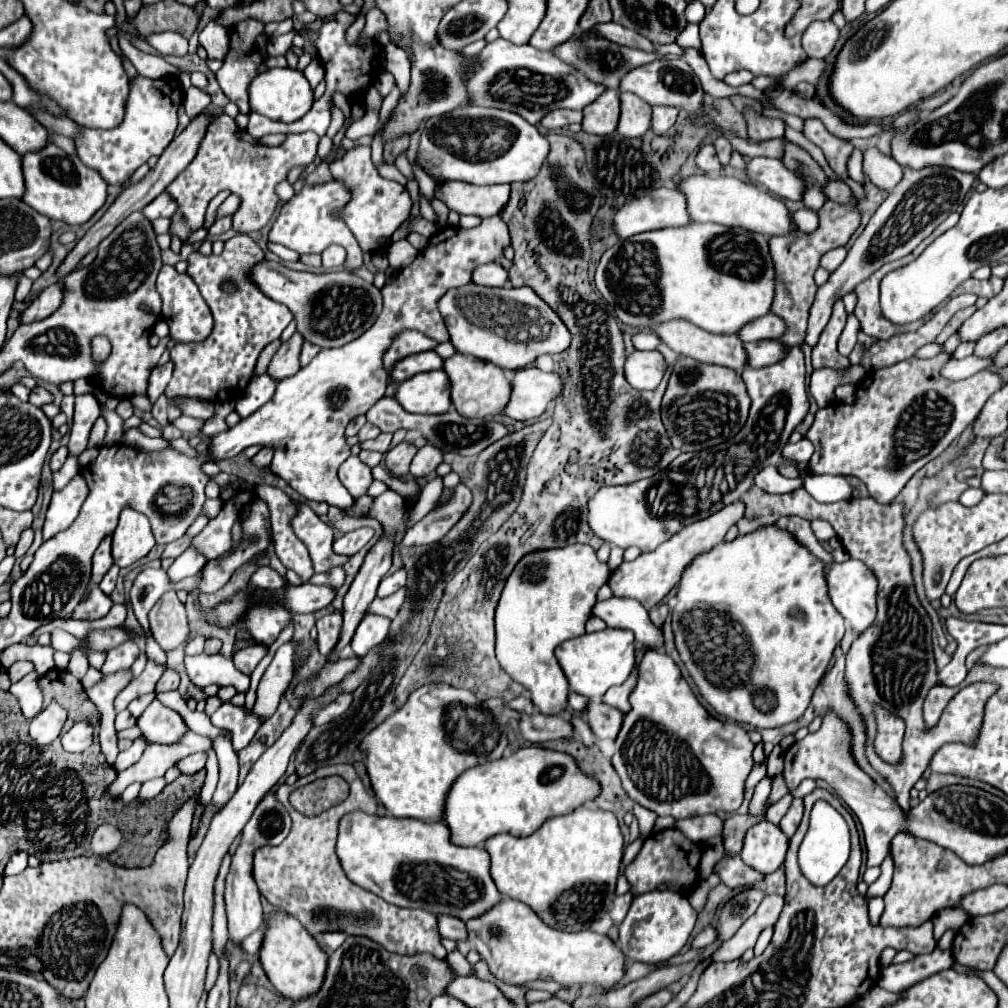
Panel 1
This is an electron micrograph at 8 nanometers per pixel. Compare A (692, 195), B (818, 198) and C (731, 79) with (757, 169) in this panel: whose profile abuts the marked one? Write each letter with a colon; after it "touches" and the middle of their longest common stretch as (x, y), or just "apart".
A: touches (772, 193)
B: touches (804, 192)
C: apart

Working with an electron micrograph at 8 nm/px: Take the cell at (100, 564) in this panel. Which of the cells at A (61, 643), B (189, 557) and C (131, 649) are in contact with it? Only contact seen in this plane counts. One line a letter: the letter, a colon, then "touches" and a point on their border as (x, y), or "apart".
A: apart
B: apart
C: apart

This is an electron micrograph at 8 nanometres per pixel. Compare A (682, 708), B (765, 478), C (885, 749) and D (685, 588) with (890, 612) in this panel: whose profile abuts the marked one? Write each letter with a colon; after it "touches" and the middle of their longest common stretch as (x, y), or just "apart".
A: apart
B: touches (775, 493)
C: touches (877, 732)
D: touches (757, 529)

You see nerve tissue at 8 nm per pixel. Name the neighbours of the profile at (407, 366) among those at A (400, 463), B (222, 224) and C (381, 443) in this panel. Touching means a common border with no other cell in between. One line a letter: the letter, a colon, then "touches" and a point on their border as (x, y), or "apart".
A: apart
B: apart
C: apart

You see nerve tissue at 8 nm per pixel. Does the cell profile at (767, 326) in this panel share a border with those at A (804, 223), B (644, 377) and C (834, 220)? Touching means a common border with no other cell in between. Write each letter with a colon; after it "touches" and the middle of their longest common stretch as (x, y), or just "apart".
A: apart
B: apart
C: touches (781, 319)

